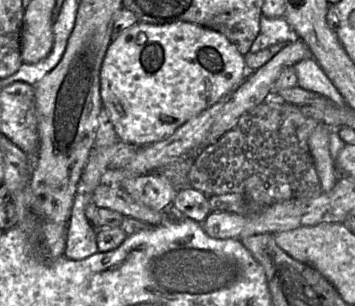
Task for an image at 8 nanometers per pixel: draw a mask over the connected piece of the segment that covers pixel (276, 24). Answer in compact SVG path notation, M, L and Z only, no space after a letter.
M261 16L260 19L260 30L259 34L257 35L256 39L254 40L249 53L256 53L261 50L264 50L265 48L268 48L272 45L275 45L280 42L287 42L290 43L294 39L300 39L296 37L295 32L291 28L291 26L288 24L285 17L279 17L279 18L267 18L265 16Z

